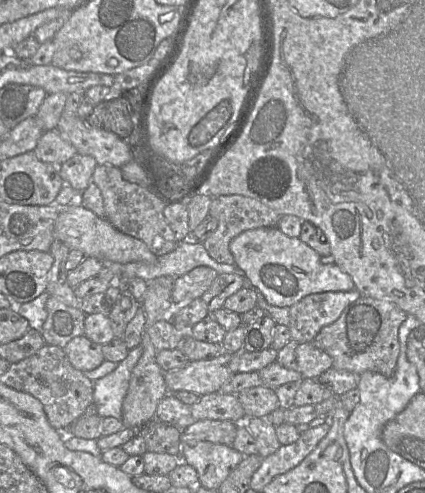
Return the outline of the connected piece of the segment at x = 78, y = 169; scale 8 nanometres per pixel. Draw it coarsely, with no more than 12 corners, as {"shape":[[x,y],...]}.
{"shape":[[76,153],[58,166],[65,185],[83,192],[97,165]]}

